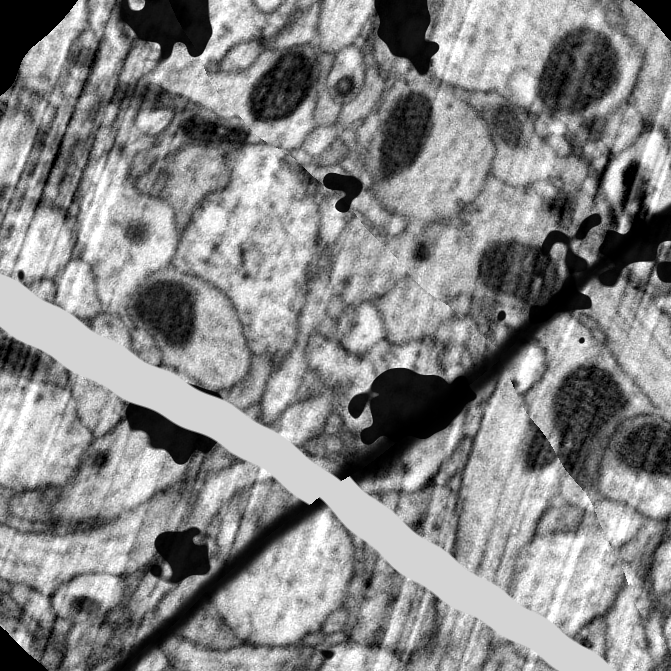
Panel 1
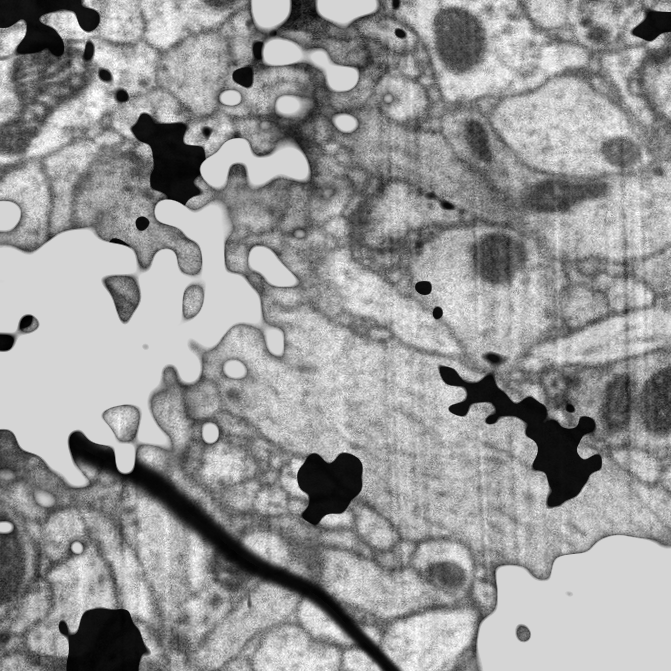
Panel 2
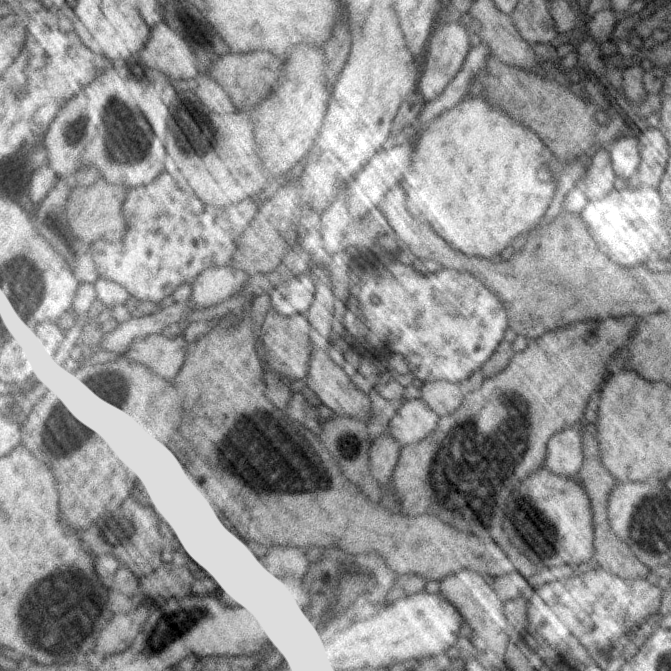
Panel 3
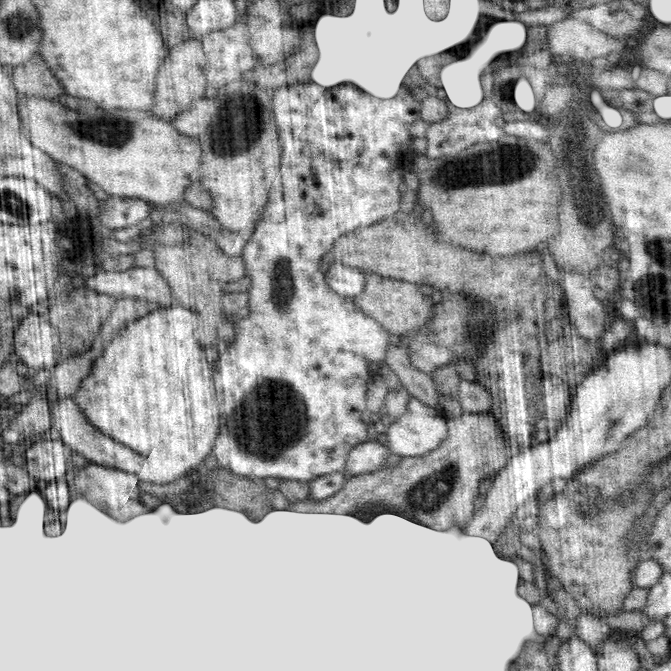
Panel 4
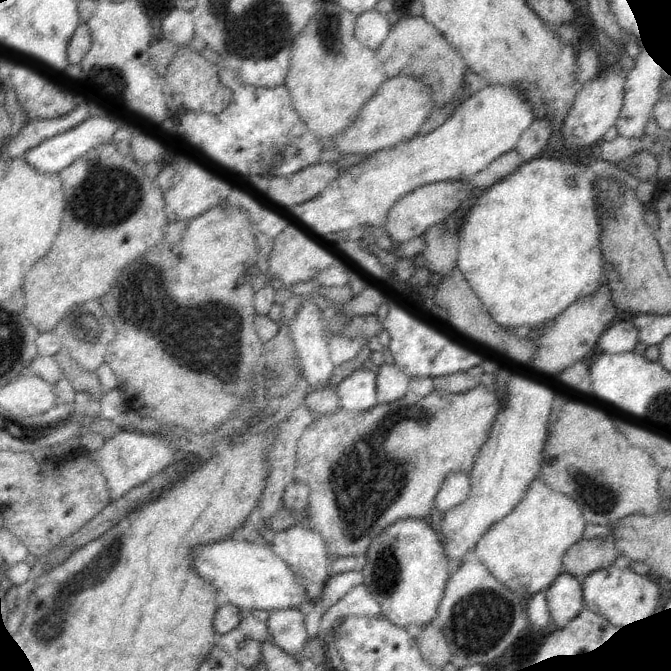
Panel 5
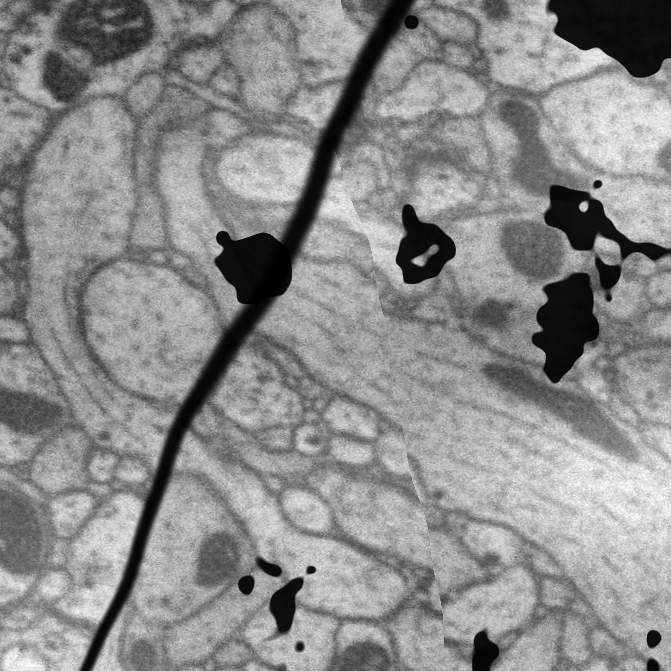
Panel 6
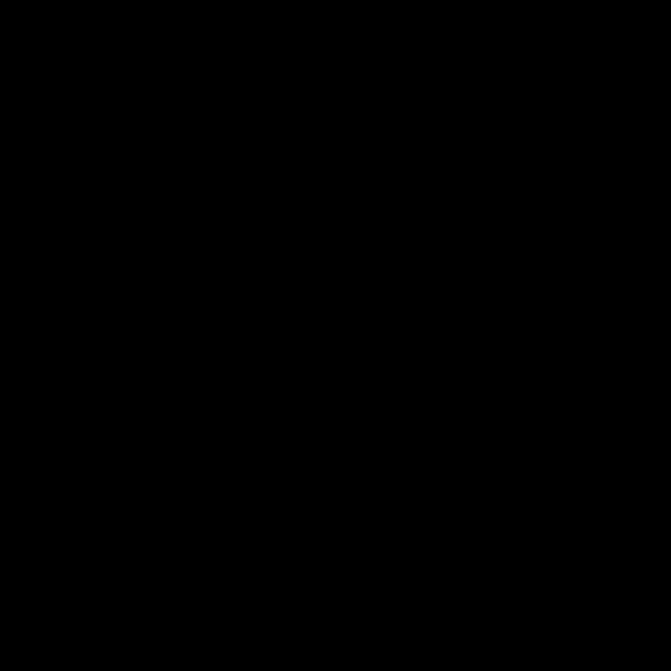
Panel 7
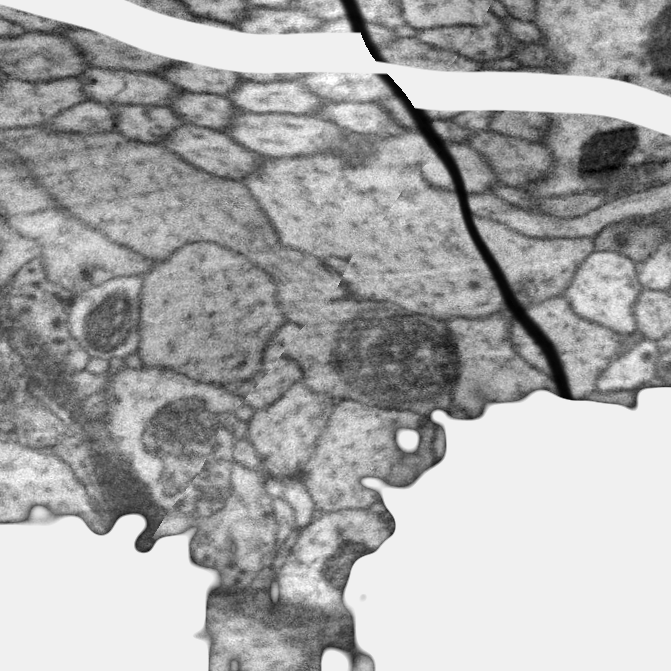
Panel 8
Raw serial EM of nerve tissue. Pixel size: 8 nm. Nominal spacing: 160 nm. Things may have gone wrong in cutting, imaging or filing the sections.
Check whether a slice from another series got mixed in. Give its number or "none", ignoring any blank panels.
8

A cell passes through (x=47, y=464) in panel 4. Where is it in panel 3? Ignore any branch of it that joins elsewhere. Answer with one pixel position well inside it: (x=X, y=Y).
(x=599, y=180)

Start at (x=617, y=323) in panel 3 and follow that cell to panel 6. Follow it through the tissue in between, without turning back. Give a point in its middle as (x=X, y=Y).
(x=376, y=516)

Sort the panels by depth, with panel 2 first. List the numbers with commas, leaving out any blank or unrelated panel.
2, 6, 5, 3, 1, 4

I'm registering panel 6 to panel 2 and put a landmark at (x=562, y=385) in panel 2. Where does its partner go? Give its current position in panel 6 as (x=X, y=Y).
(x=608, y=369)

